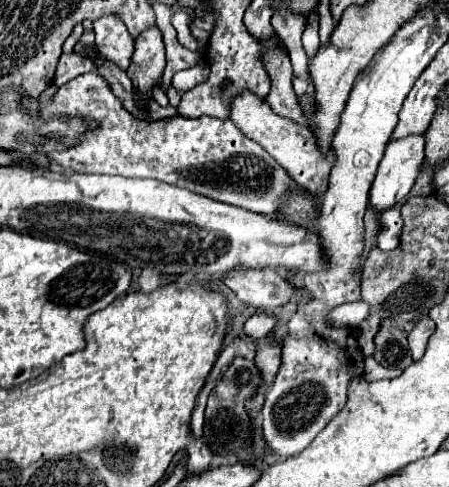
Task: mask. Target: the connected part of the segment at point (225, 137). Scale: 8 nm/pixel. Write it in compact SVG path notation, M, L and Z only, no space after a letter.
M85 73L61 85L53 101L49 101L49 105L41 109L41 115L45 119L63 117L63 115L85 115L101 123L97 131L85 133L79 145L67 151L51 153L51 159L55 159L57 165L71 169L75 173L105 173L105 175L121 175L121 177L157 179L157 181L163 181L175 187L183 187L193 193L205 195L209 199L215 199L227 205L235 205L235 207L243 207L247 211L261 213L261 215L273 215L277 211L279 199L287 195L287 191L291 191L293 195L305 193L305 189L301 189L297 183L293 183L293 179L289 179L283 167L277 167L277 161L269 153L265 153L261 145L247 139L229 119L217 119L217 117L197 117L197 119L171 117L171 119L161 119L161 121L135 119L133 115L129 115L129 111L121 105L121 101L105 85L107 83L97 73Z

